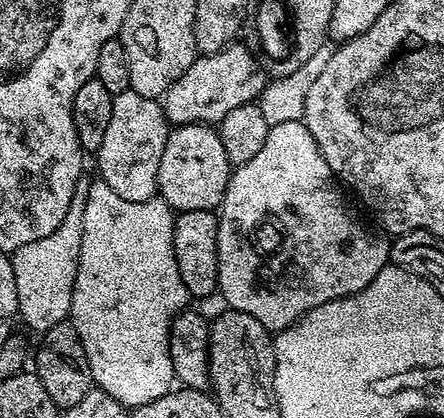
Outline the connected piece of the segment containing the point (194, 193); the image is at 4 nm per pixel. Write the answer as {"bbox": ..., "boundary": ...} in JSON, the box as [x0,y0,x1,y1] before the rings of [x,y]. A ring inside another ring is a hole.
{"bbox":[157,125,232,214],"boundary":[[[179,125],[171,128],[164,155],[160,155],[157,196],[175,214],[184,211],[214,211],[221,206],[232,166],[224,155],[217,128],[209,125]]]}

